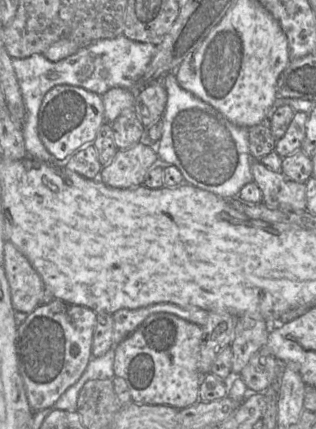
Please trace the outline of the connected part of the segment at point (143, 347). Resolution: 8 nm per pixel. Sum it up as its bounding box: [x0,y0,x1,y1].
[114,313,202,409]

